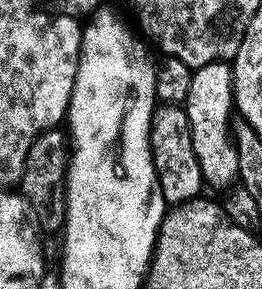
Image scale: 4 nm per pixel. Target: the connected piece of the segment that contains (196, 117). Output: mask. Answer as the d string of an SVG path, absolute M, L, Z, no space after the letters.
M228 61L208 62L193 70L191 86L183 103L185 115L189 118L191 144L199 160L206 183L211 187L228 188L238 181L241 170L234 135L231 133L229 117L235 114L233 97L233 67Z

